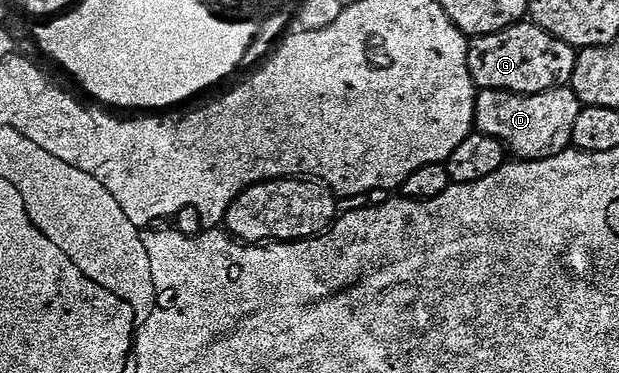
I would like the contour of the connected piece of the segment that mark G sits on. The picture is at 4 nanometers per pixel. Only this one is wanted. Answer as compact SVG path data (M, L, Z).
M521 21L513 27L502 29L498 33L475 36L468 44L468 68L470 77L480 91L498 89L519 95L546 93L555 87L567 87L571 84L574 65L576 64L577 48L558 37L546 34L537 23Z

